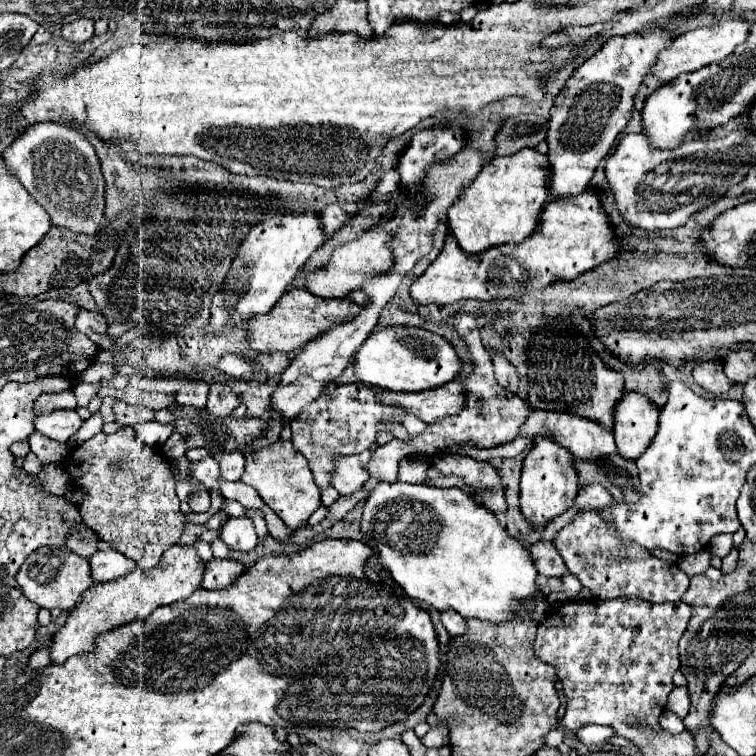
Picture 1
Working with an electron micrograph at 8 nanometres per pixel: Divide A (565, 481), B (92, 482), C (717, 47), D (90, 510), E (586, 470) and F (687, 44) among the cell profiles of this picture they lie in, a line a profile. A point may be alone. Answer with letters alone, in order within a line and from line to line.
A
B D
C F
E

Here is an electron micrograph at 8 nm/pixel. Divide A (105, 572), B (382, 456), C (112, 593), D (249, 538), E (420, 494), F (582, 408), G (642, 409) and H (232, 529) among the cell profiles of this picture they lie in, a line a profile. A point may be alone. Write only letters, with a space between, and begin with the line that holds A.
A
B
C
D H
E
F
G

